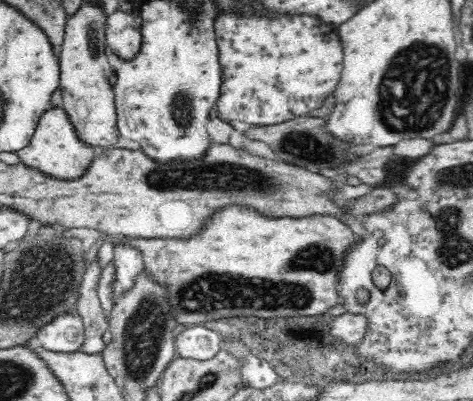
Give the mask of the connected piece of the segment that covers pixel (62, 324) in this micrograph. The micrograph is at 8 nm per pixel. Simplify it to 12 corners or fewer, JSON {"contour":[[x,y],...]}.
{"contour":[[58,316],[37,336],[50,352],[84,346],[81,316]]}

